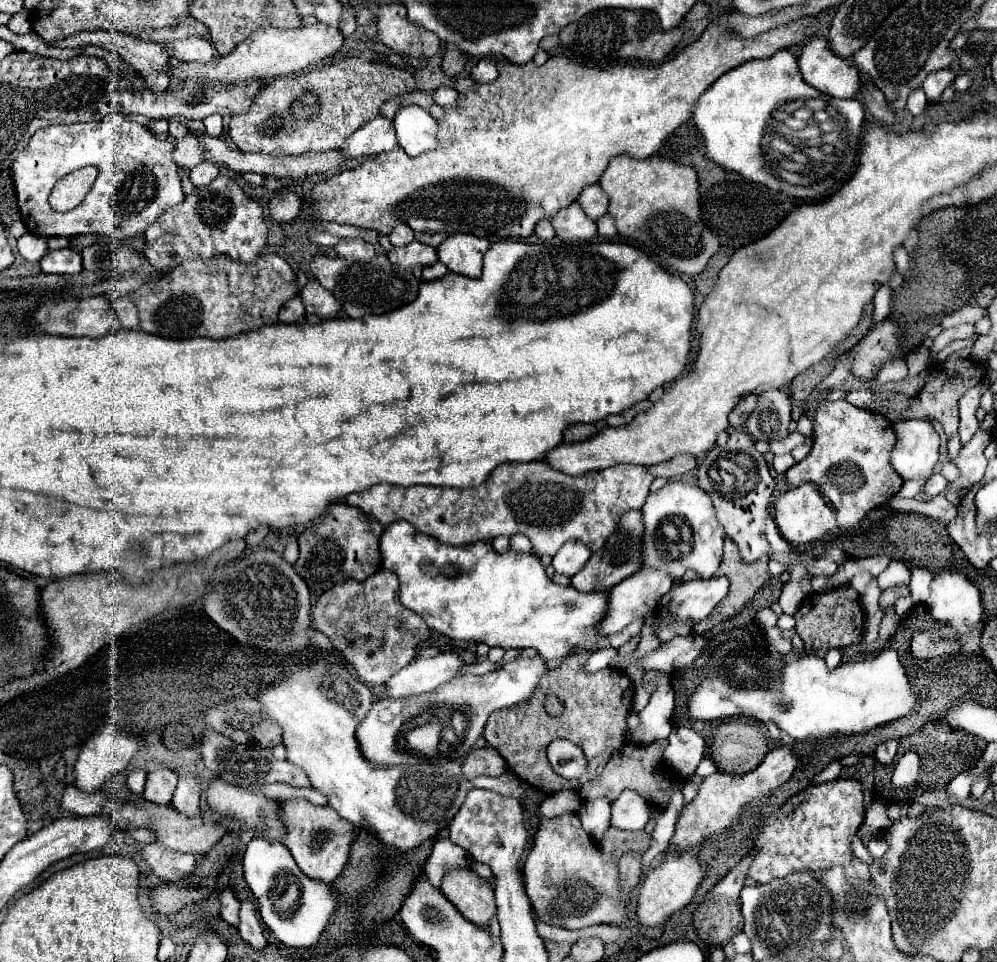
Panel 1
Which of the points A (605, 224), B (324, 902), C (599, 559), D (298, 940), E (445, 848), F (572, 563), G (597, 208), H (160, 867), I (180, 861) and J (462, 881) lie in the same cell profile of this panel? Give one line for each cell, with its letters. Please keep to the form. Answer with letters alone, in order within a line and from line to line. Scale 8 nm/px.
A
B D
C
E
F
G
H I
J

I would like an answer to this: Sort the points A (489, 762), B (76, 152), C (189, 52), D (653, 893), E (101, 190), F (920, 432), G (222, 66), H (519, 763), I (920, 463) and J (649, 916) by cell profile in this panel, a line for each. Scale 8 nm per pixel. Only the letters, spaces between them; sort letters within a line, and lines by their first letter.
A
B E
C
D J
F I
G
H

